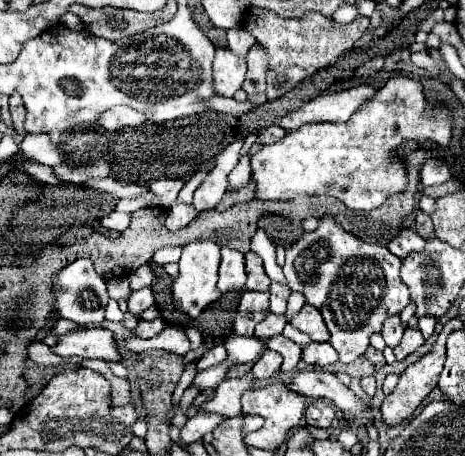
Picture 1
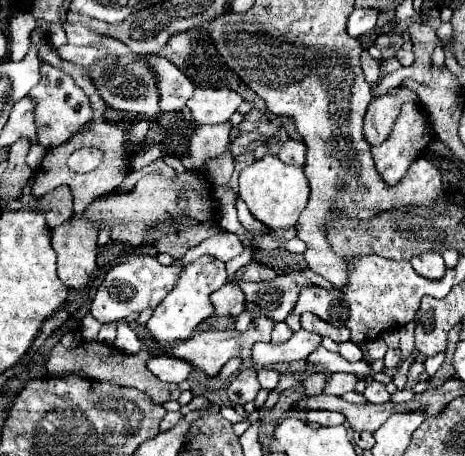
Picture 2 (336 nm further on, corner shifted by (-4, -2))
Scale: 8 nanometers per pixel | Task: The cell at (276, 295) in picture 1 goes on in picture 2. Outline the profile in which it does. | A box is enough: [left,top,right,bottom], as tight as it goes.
[273,322,293,342]

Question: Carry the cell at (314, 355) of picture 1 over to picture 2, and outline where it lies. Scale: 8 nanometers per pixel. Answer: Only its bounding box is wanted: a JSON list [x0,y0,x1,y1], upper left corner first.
[339,342,363,362]

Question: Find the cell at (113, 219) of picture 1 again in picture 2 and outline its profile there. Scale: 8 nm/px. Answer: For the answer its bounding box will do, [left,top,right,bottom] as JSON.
[91,256,179,322]

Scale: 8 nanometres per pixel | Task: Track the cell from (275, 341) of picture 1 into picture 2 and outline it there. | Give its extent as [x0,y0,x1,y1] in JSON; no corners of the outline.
[257,368,279,390]

